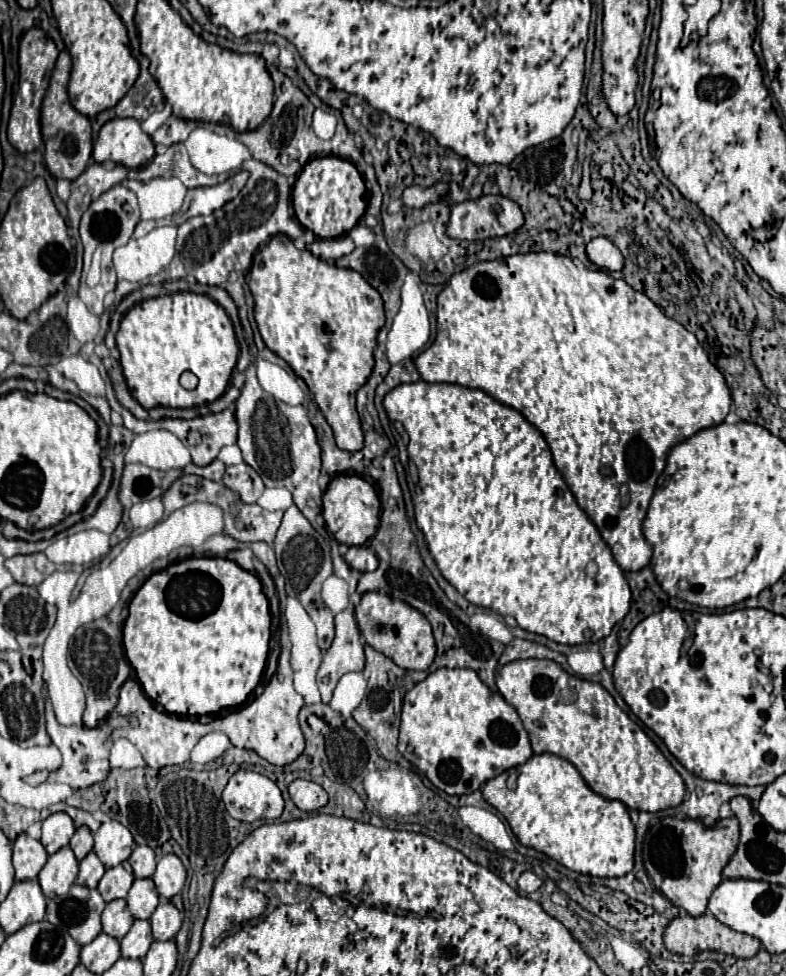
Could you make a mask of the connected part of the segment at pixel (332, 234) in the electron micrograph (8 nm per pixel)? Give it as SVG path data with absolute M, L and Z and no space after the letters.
M317 157L309 161L295 187L293 209L301 227L315 233L319 239L337 239L347 235L367 209L367 189L363 177L353 163L339 157Z

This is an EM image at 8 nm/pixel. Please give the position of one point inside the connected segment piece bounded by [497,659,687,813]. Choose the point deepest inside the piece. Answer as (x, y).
(617, 760)

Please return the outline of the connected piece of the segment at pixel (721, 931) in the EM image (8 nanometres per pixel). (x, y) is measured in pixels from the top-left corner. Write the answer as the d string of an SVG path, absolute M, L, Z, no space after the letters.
M707 911L707 913L701 915L701 917L689 917L689 915L687 915L687 917L683 917L683 919L681 919L681 917L673 919L673 921L667 925L663 939L665 939L665 947L667 947L671 953L675 953L675 955L687 955L687 957L693 957L693 955L697 955L697 953L701 953L701 951L711 949L711 951L721 951L721 953L725 953L725 955L733 955L733 957L739 957L739 959L751 959L751 957L755 957L755 955L759 953L759 947L761 947L761 943L759 943L755 937L737 933L737 931L729 929L727 925L719 923L719 921L711 915L711 911Z

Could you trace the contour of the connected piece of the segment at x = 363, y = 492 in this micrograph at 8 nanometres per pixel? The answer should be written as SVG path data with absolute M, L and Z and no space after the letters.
M337 475L331 479L325 495L323 495L323 519L333 537L347 545L359 547L365 545L379 527L379 497L363 477L357 475Z

